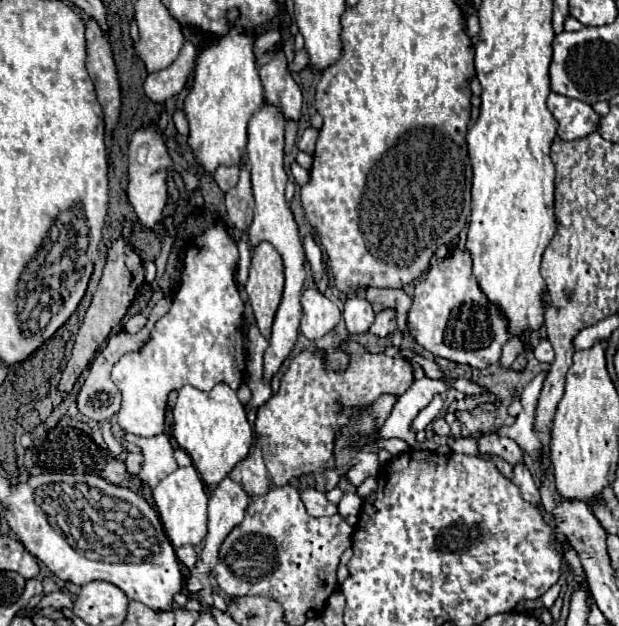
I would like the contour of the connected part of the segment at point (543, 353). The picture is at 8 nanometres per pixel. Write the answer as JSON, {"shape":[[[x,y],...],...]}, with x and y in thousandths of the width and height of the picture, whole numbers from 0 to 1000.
{"shape":[[[877,542],[877,545],[861,558],[861,564],[864,564],[868,577],[874,577],[874,580],[890,580],[890,573],[897,570],[897,567],[893,567],[893,554],[890,554],[890,548],[887,548],[884,542]]]}

